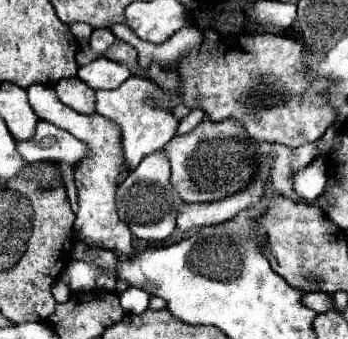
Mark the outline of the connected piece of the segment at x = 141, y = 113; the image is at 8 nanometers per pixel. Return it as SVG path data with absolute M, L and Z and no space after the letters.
M132 75L128 81L124 81L118 89L98 89L96 91L96 113L104 115L106 119L114 121L122 129L122 149L124 149L124 165L126 171L134 171L138 163L154 153L160 151L178 131L180 121L174 117L174 113L166 107L154 105L154 95L156 95L156 83L148 77Z

